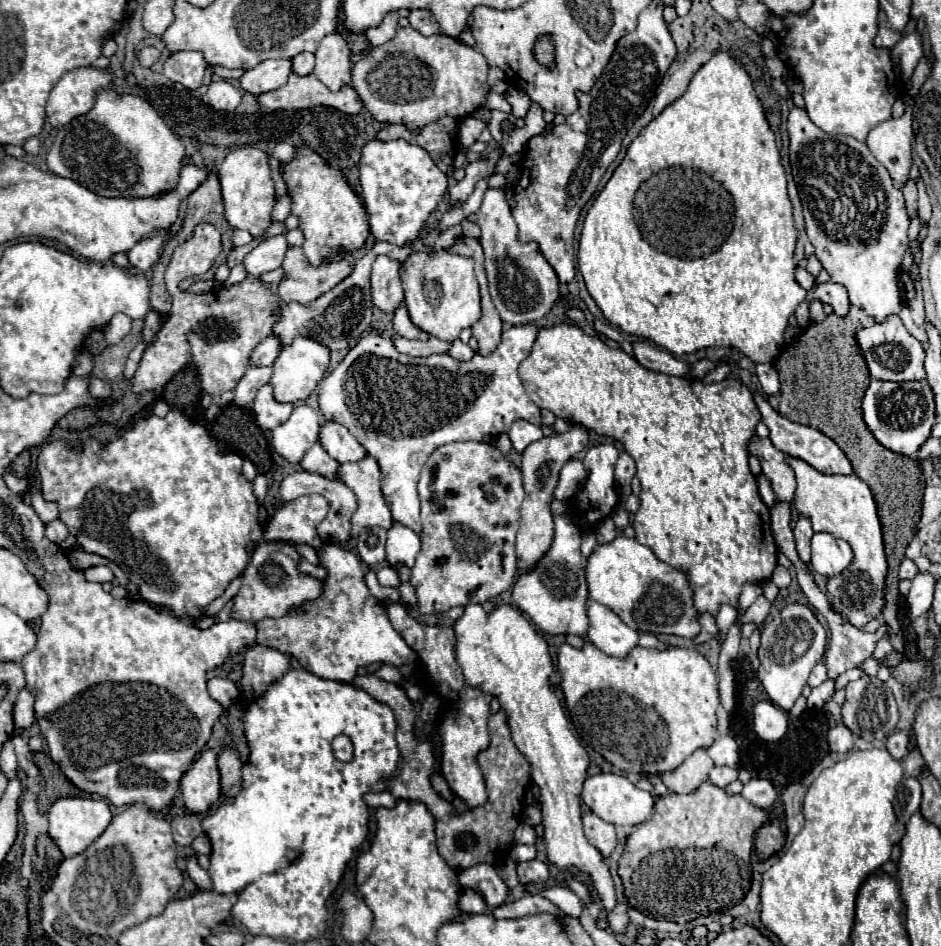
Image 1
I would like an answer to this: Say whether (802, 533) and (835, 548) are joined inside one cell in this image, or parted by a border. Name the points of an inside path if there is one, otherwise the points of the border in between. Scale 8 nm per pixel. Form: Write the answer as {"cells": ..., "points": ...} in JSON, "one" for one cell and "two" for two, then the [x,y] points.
{"cells":"two","points":[[809,565],[809,561],[811,558],[810,542],[811,537],[814,535],[814,532]]}

